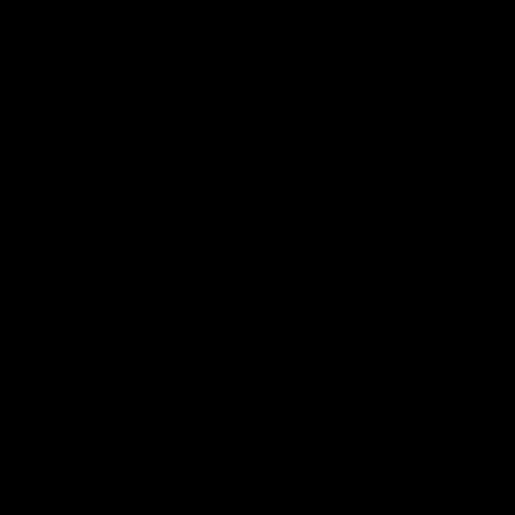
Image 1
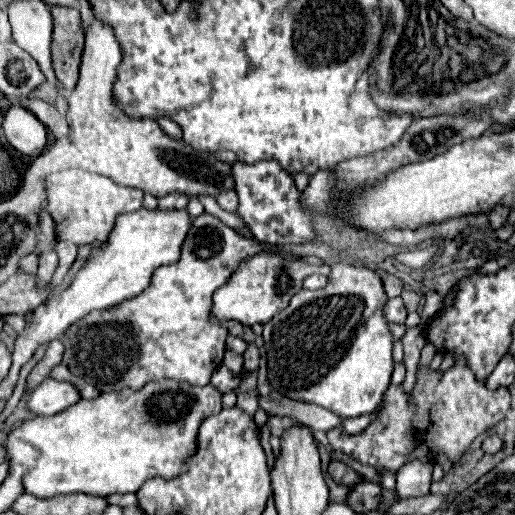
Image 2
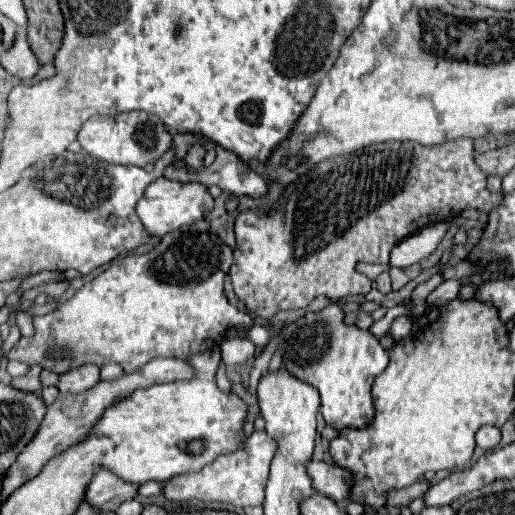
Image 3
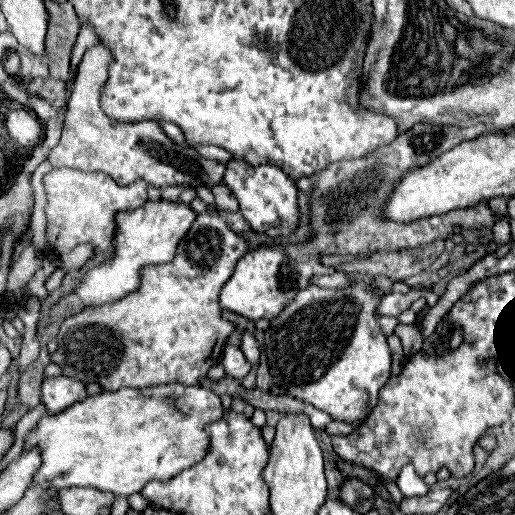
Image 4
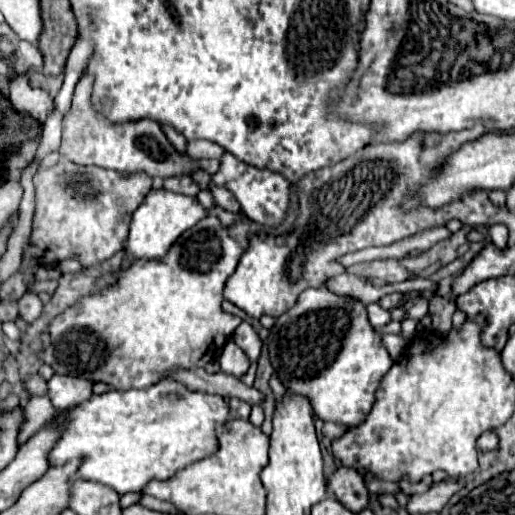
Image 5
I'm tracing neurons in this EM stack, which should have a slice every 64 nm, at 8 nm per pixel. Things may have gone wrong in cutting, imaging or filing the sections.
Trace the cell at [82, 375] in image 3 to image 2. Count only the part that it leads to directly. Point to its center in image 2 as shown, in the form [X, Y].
[52, 397]

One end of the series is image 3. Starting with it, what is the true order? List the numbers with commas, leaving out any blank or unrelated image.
3, 5, 4, 2

